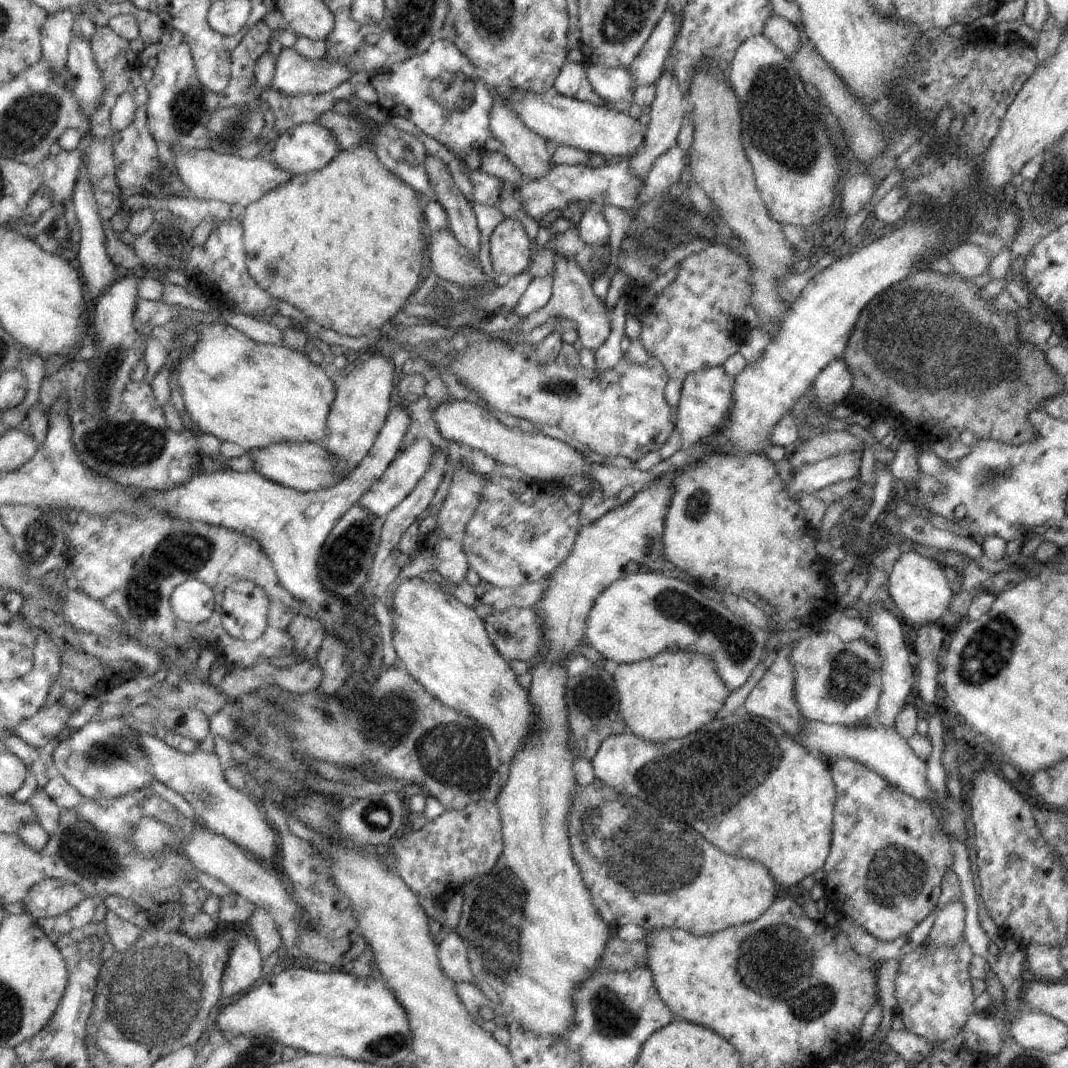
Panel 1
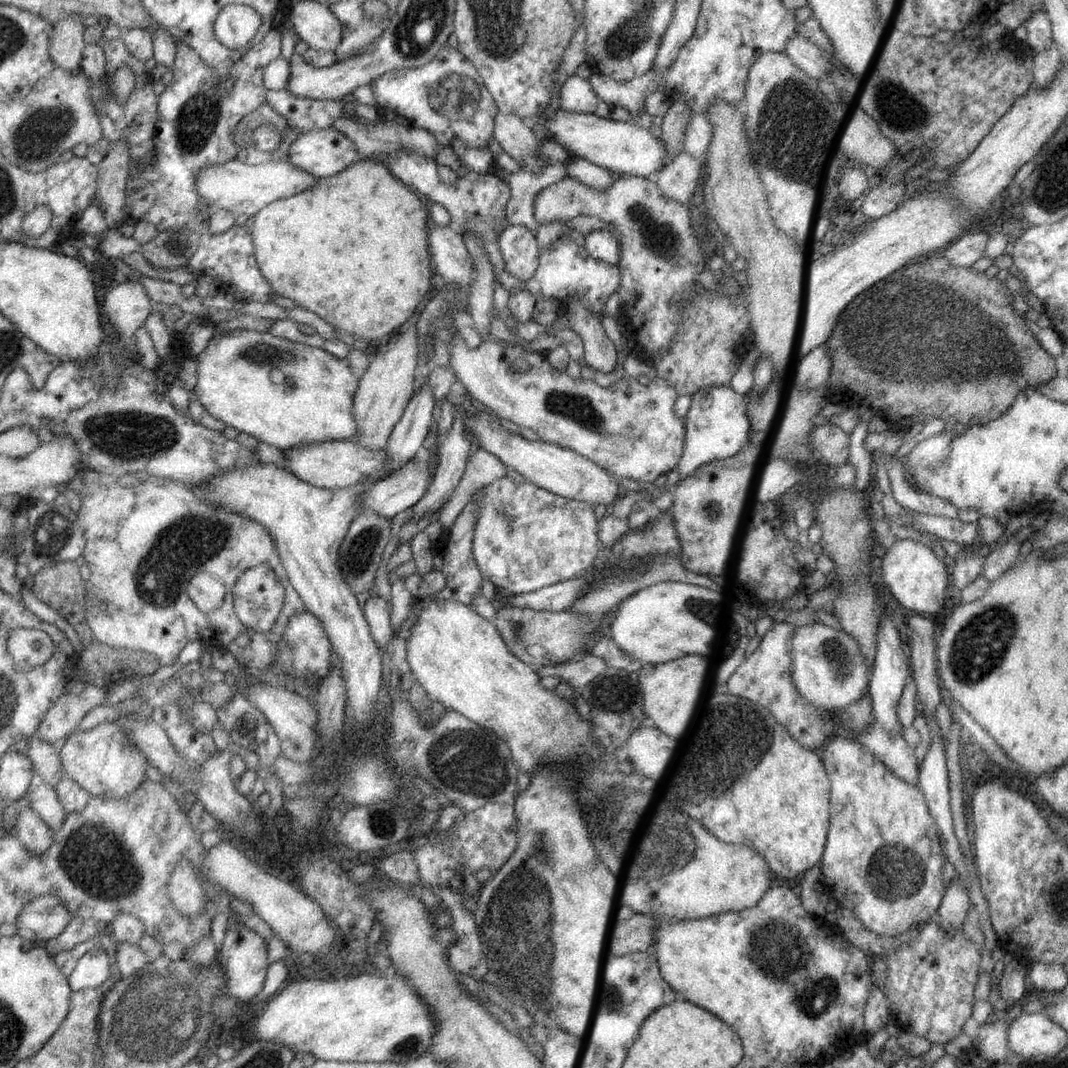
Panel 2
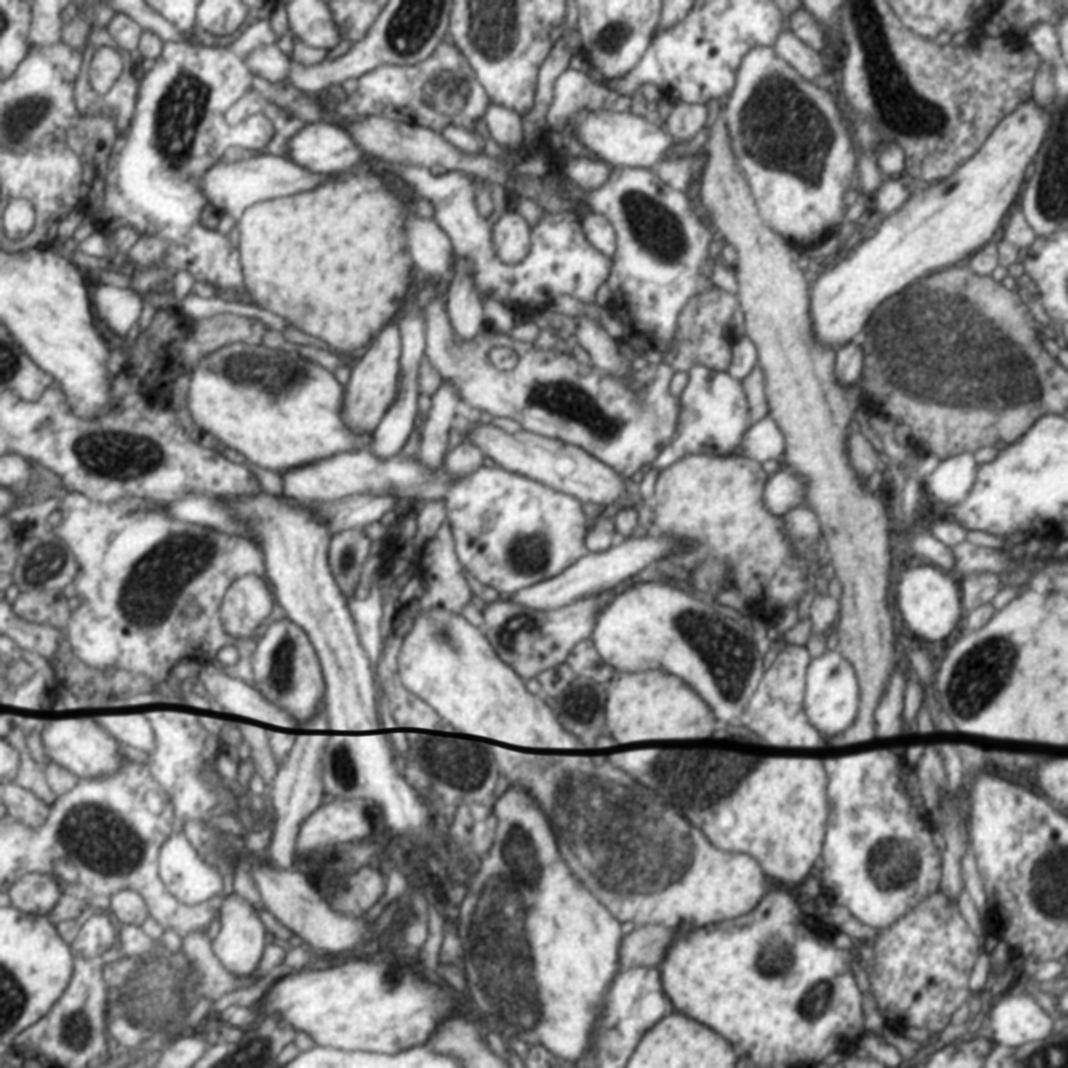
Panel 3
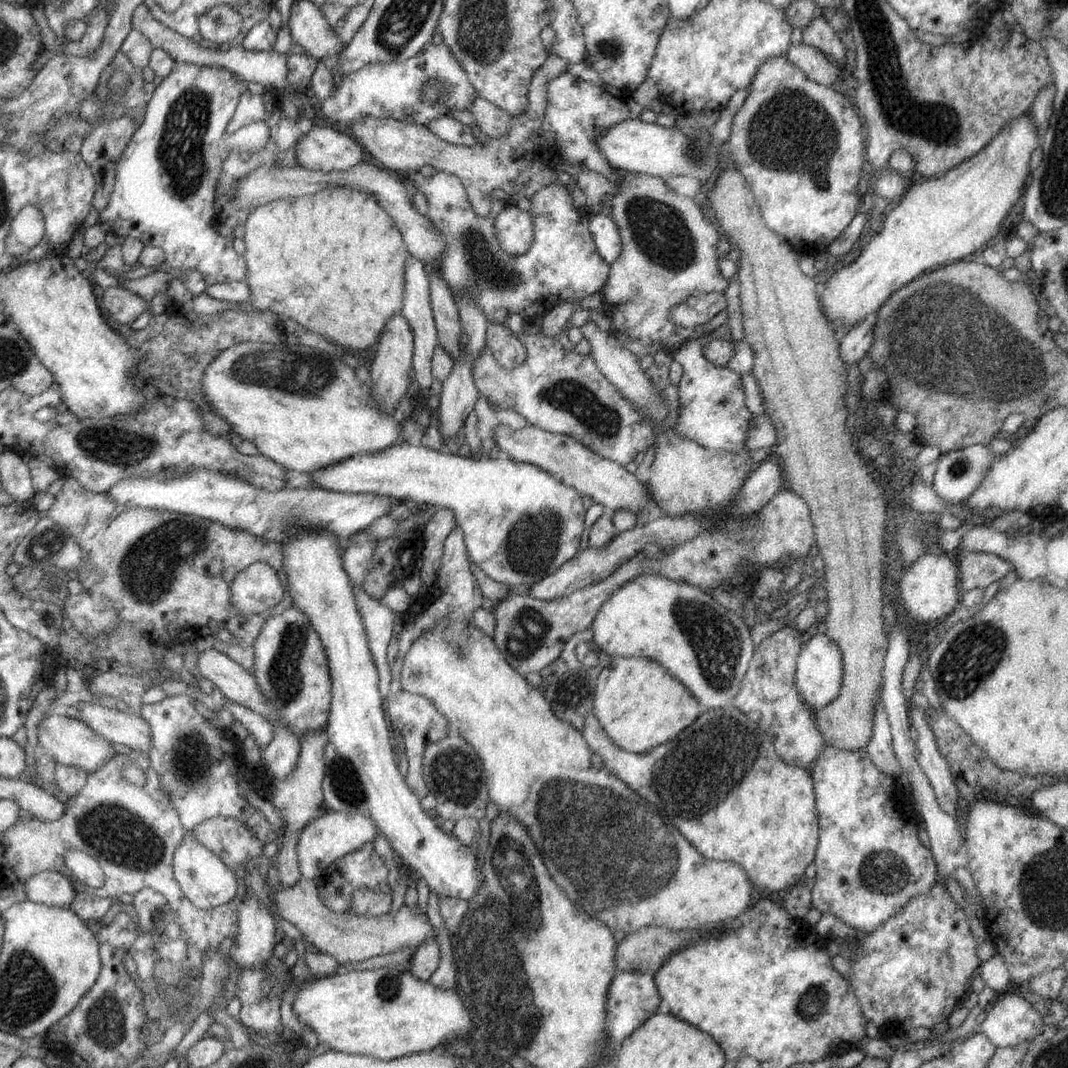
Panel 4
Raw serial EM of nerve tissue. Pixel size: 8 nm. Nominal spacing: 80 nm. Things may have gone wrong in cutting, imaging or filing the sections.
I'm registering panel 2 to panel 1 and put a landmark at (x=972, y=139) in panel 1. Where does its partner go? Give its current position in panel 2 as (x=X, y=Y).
(x=967, y=140)

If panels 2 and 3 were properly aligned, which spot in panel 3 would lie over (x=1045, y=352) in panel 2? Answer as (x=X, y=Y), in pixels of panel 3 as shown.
(x=1060, y=374)

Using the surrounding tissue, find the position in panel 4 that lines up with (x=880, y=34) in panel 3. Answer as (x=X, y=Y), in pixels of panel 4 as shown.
(x=885, y=34)

